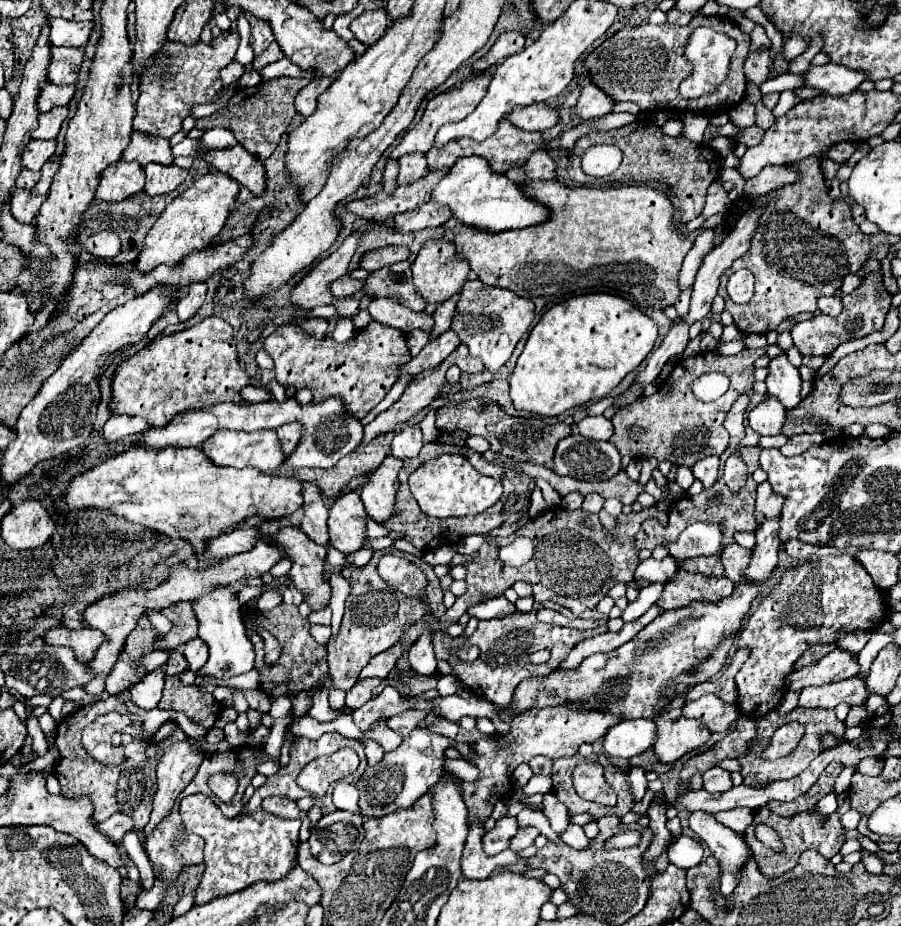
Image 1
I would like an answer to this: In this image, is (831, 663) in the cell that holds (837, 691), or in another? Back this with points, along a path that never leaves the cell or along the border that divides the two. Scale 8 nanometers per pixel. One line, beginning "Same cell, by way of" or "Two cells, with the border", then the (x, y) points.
Two cells, with the border (801, 691), (807, 687), (824, 686), (824, 684), (831, 684), (832, 682), (839, 682), (840, 680), (845, 680), (857, 676)

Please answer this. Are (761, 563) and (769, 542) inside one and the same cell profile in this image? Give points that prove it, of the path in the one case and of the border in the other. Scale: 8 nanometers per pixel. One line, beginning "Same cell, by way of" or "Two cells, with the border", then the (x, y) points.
Same cell, by way of (762, 554)

